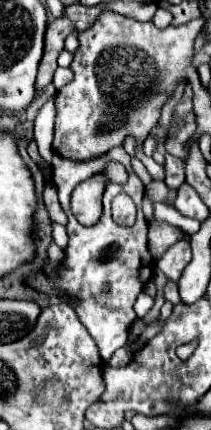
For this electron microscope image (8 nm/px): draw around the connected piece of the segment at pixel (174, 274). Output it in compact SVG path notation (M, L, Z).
M185 235L183 241L171 245L165 255L157 261L157 269L161 269L169 279L177 281L181 277L181 271L191 261L191 247L189 247L189 235Z

